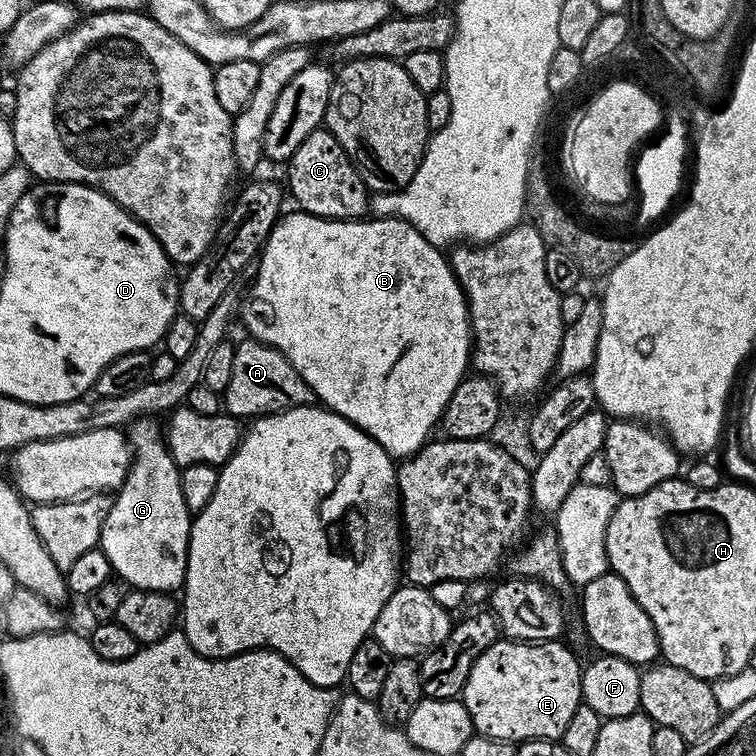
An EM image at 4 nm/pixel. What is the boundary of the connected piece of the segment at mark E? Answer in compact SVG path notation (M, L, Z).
M501 638L495 644L489 646L474 662L470 670L470 678L466 678L466 686L462 693L462 699L466 710L472 719L472 727L479 735L498 738L499 740L510 740L513 742L523 742L525 740L555 740L559 741L562 730L566 730L566 725L570 723L570 717L573 716L574 710L582 703L580 698L580 674L582 671L581 661L576 661L576 656L560 640L545 640L543 642L517 642L507 638Z

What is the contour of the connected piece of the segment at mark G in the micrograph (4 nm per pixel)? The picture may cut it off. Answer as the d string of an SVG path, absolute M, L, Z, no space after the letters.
M141 418L127 429L132 466L128 469L123 486L115 493L112 509L106 514L98 547L106 554L113 573L133 589L172 594L184 587L184 575L188 569L188 535L194 516L186 510L186 502L182 502L180 468L168 453L161 425L159 428L156 423L155 419Z

